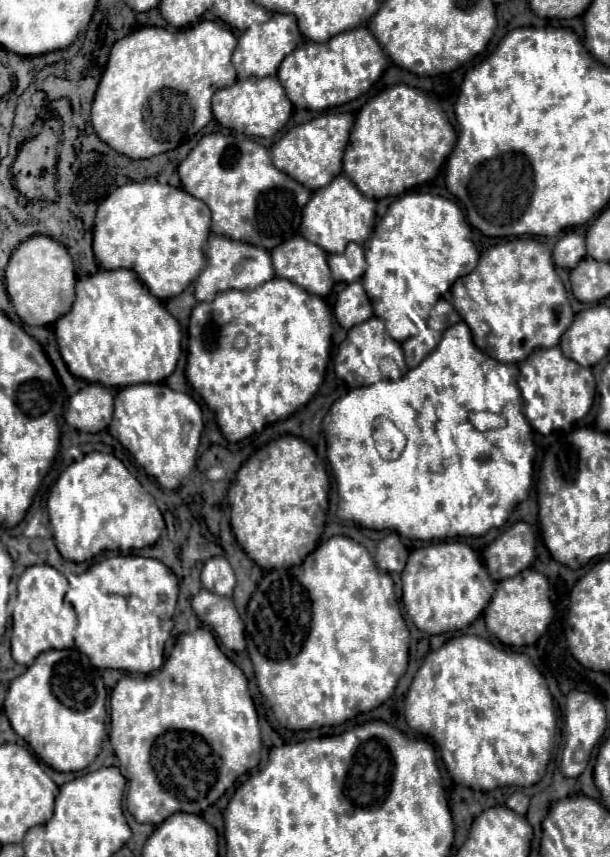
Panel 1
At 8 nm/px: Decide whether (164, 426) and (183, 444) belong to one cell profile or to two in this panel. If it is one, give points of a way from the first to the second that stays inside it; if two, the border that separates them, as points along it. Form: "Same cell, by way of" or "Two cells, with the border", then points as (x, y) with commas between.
Same cell, by way of (176, 432)

